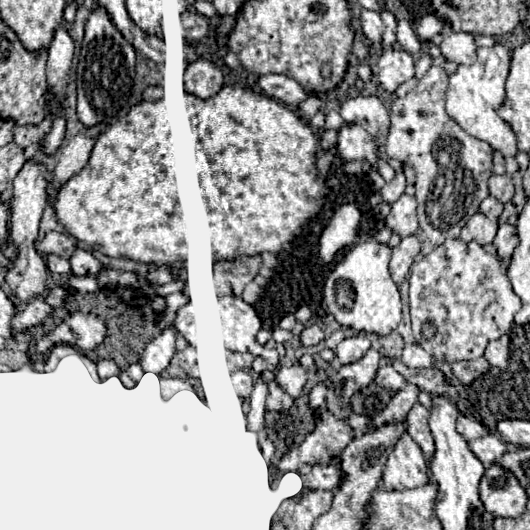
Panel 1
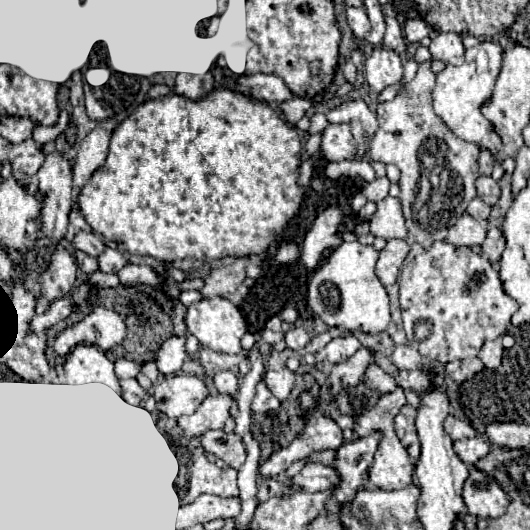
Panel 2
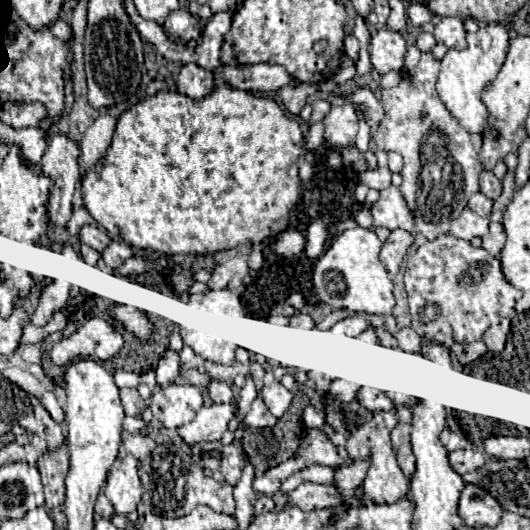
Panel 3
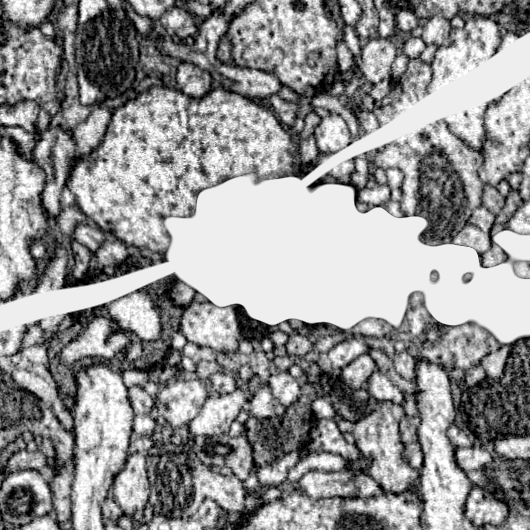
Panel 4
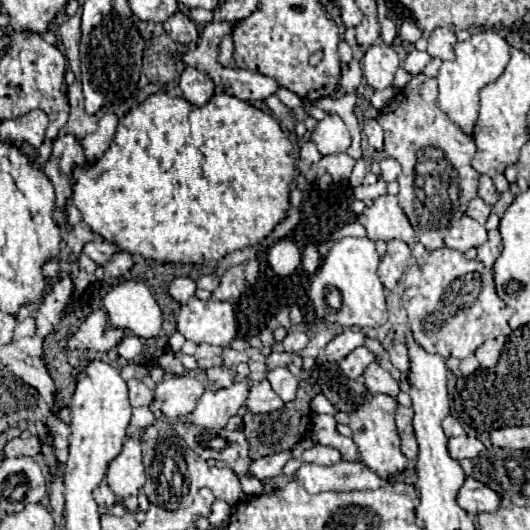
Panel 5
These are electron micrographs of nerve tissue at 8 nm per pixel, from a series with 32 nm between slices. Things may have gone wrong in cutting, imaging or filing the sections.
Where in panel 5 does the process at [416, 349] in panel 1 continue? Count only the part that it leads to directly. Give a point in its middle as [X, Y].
[400, 357]

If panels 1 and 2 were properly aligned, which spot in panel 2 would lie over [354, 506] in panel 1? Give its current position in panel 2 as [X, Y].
[342, 507]

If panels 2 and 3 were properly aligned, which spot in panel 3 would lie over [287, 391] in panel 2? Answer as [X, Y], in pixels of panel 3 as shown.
[282, 407]

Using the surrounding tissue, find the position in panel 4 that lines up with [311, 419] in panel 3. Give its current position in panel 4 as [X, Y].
[319, 407]

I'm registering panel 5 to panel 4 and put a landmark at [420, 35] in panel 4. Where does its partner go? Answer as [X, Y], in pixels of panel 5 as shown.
[426, 47]

